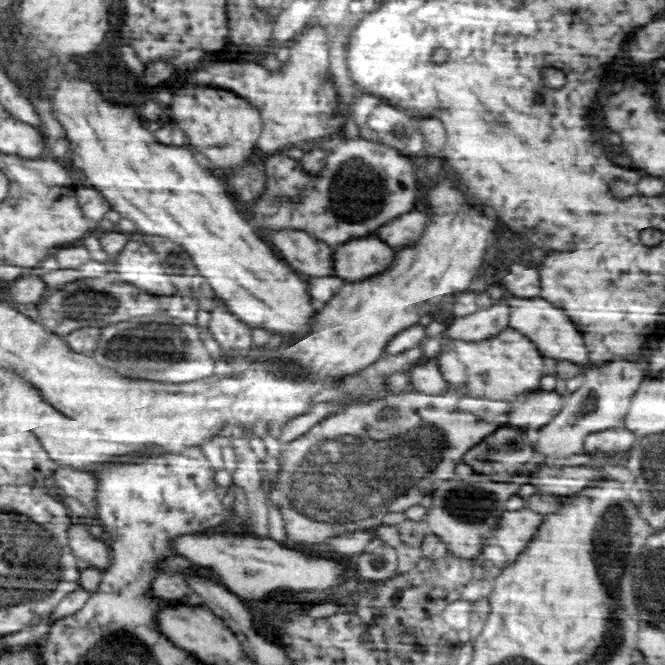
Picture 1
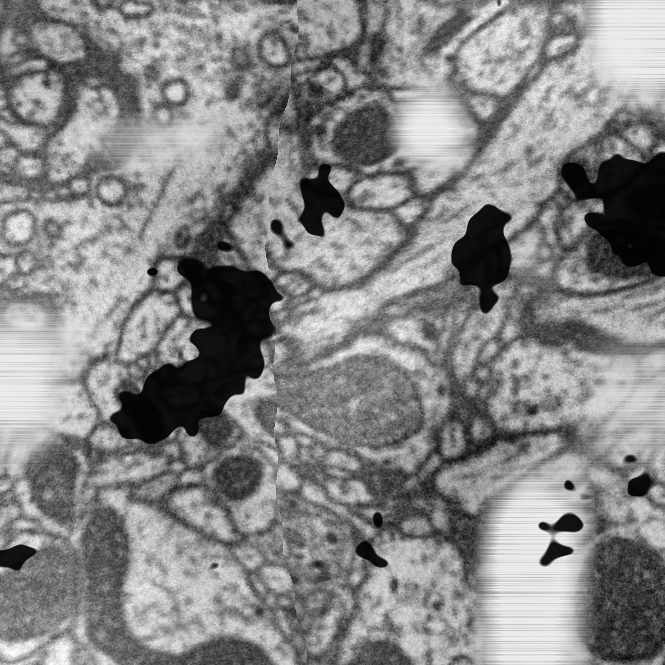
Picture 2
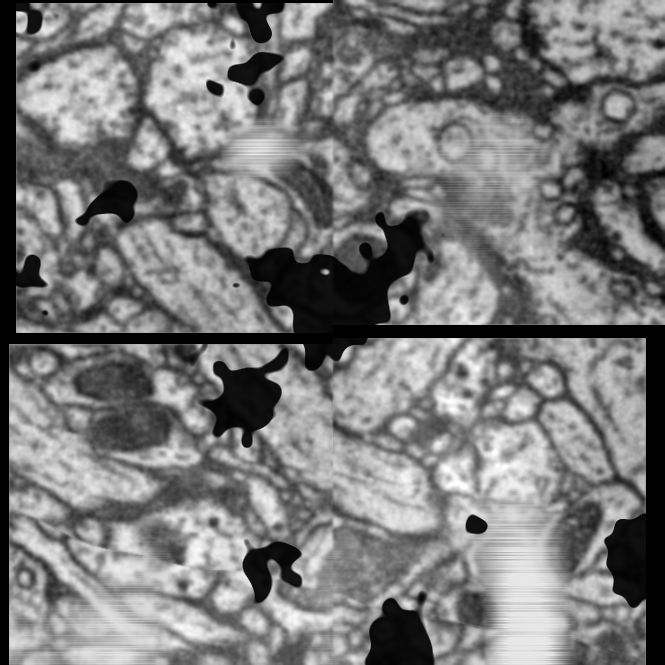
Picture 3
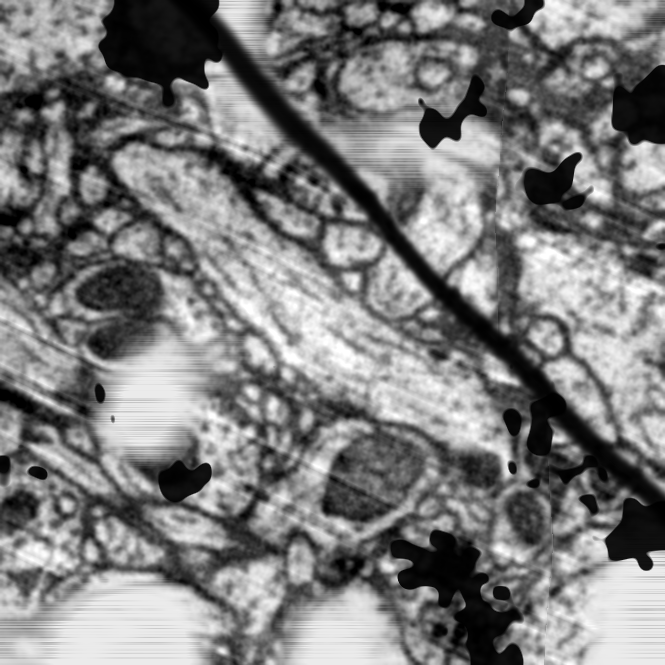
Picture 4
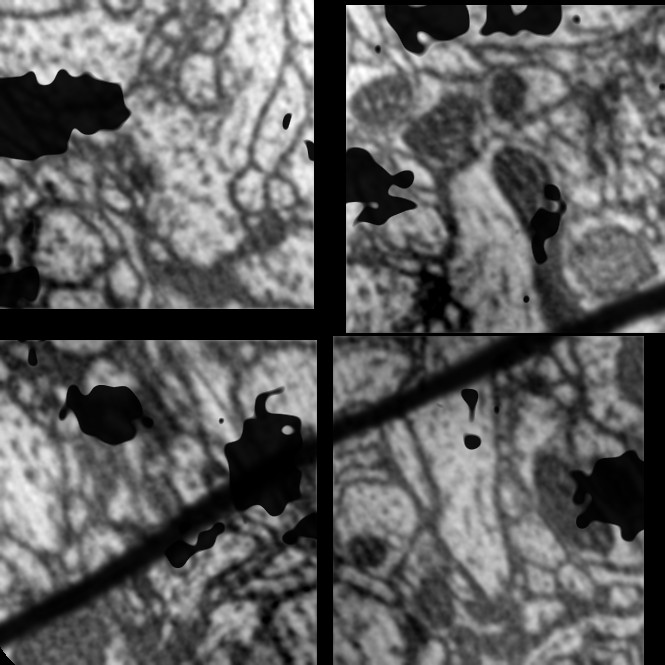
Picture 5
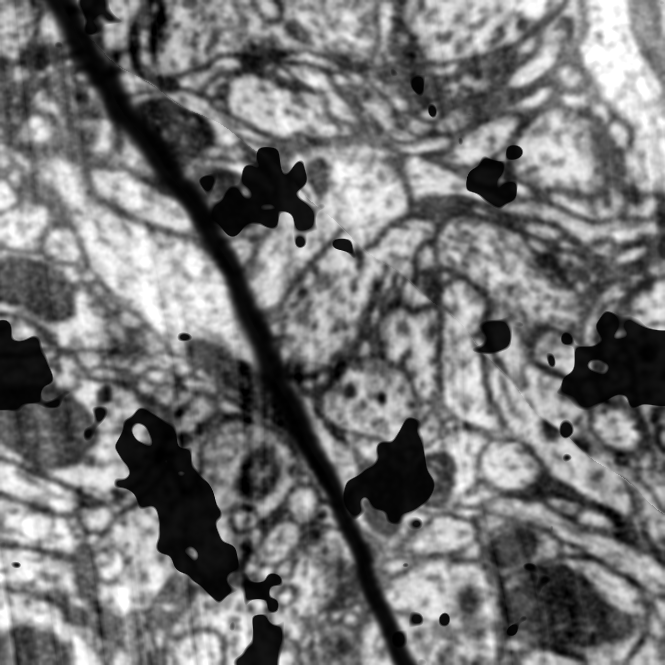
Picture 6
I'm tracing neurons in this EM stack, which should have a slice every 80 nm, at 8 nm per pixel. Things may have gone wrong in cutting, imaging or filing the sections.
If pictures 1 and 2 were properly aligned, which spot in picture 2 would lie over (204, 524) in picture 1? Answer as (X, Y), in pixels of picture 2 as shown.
(512, 429)

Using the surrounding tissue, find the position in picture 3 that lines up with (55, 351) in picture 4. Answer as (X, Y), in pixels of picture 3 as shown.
(58, 437)

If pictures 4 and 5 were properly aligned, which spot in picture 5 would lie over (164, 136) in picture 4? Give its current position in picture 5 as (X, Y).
(454, 587)

